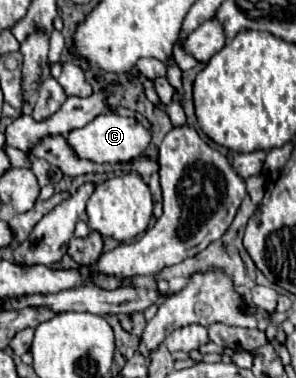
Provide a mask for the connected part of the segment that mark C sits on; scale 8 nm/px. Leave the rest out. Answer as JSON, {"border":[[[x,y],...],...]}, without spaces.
{"border":[[[102,114],[96,116],[86,128],[78,128],[66,136],[68,144],[76,150],[80,158],[88,158],[92,162],[126,162],[142,156],[150,144],[150,130],[144,128],[136,118],[126,118],[118,114]]]}

